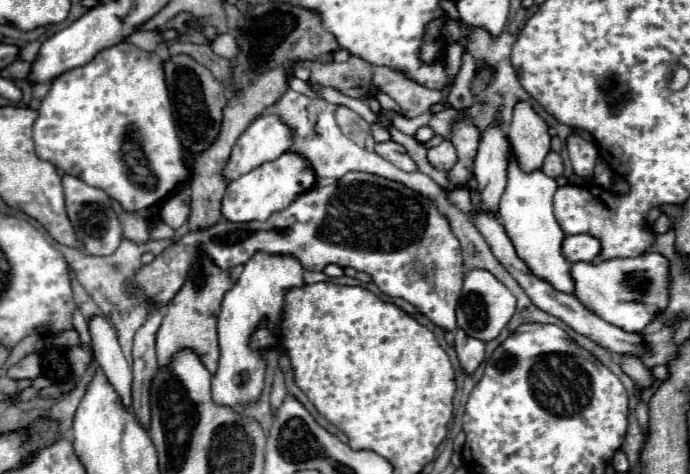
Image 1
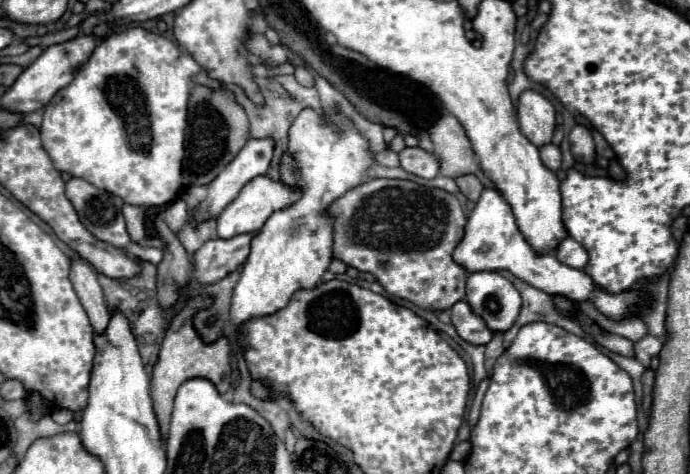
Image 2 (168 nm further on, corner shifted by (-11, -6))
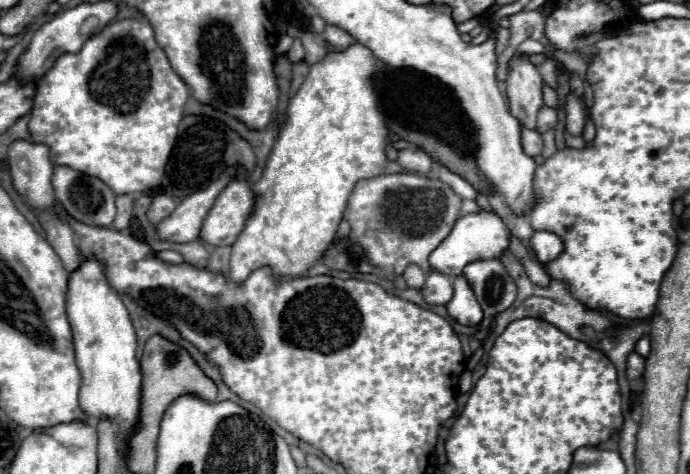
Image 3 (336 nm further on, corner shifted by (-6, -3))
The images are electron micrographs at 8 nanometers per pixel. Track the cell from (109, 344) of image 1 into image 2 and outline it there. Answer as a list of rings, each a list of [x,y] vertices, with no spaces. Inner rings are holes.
[[[73,261],[69,277],[71,277],[71,283],[73,283],[79,299],[81,299],[83,309],[87,311],[87,317],[89,317],[95,333],[103,335],[107,331],[111,311],[103,297],[103,289],[99,287],[95,269],[83,261]]]

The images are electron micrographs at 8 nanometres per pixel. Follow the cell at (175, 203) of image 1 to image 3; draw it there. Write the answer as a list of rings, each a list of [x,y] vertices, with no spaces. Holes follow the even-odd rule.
[[[160,192],[160,194],[154,196],[154,200],[152,200],[146,216],[148,216],[148,220],[150,220],[152,224],[158,224],[158,222],[162,222],[166,216],[170,216],[170,212],[172,212],[174,208],[176,208],[176,202],[174,202],[168,194]]]

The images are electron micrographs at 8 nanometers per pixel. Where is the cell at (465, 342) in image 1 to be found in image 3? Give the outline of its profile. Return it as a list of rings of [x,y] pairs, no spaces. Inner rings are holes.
[[[458,276],[454,280],[454,296],[446,304],[448,314],[464,326],[476,326],[482,322],[482,308],[476,302],[476,296],[466,278]]]

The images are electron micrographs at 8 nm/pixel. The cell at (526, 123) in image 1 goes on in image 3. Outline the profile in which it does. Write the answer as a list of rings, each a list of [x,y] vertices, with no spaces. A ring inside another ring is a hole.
[[[514,56],[508,62],[506,94],[510,112],[526,128],[536,128],[536,114],[542,108],[542,76],[528,56]]]

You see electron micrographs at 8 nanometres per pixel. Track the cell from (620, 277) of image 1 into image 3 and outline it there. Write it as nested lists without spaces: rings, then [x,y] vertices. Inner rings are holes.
[[[480,210],[478,214],[468,214],[456,220],[452,232],[440,242],[440,246],[436,250],[432,250],[432,254],[428,256],[428,262],[432,266],[432,270],[448,274],[448,276],[460,276],[464,266],[470,260],[484,260],[484,258],[500,258],[502,252],[508,248],[508,238],[510,238],[510,230],[504,224],[504,220],[494,214],[494,212],[484,212]]]

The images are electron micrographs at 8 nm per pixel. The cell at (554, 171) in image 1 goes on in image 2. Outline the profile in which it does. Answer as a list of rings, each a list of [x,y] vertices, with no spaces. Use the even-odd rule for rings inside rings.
[[[545,145],[539,149],[541,153],[541,161],[545,163],[545,167],[549,167],[551,171],[559,171],[561,169],[561,151],[555,145]]]

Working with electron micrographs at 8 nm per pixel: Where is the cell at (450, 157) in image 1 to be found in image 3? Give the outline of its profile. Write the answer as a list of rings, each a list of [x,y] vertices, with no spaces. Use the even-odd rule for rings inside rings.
[[[400,150],[398,152],[398,164],[408,170],[408,172],[418,172],[418,174],[426,174],[430,170],[430,156],[422,150]]]

